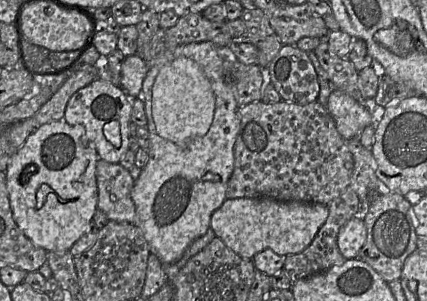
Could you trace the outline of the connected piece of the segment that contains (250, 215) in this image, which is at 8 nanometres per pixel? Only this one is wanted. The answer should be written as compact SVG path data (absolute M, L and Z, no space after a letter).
M268 197L226 199L211 215L210 228L235 253L252 259L257 253L270 249L278 255L293 255L303 251L314 239L328 217L327 204L300 201L278 201Z

